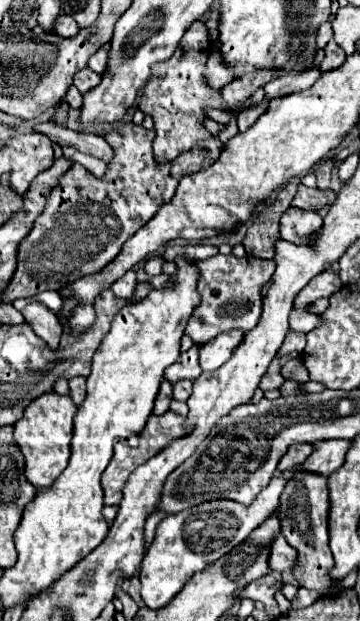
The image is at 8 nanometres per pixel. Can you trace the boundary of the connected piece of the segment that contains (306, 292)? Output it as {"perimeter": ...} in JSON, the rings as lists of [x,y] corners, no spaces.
{"perimeter":[[[327,270],[325,274],[319,274],[317,278],[313,278],[313,282],[309,282],[295,298],[295,308],[301,312],[307,312],[307,308],[321,296],[331,296],[341,288],[341,280],[335,272]]]}

